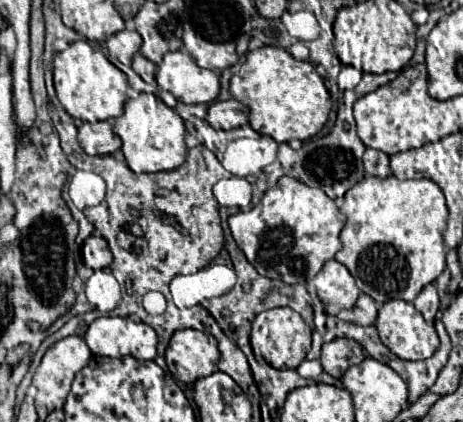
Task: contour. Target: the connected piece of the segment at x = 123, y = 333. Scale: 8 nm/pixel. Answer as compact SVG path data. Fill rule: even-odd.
M98 317L88 327L84 341L88 343L88 347L94 355L106 355L106 357L134 355L136 359L154 359L156 357L156 345L158 345L156 331L150 325L136 323L128 317Z

